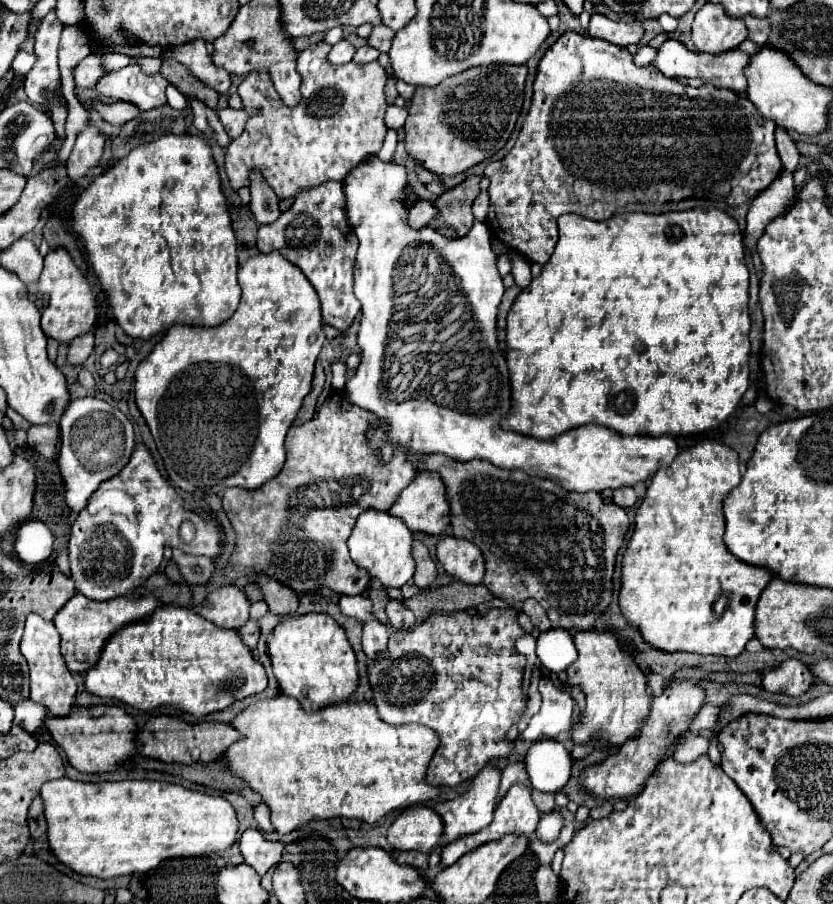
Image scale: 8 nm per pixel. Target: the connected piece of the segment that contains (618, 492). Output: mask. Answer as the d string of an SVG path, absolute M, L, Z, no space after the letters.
M622 486L622 488L616 488L614 490L614 504L622 506L622 508L634 506L636 500L638 500L638 496L636 496L634 488L630 488L630 486Z

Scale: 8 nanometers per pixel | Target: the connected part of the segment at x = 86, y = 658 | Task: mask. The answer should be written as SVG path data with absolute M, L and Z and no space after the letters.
M74 594L60 610L58 614L54 616L54 624L62 636L62 656L66 660L66 666L70 672L86 672L88 668L92 668L100 656L100 650L106 642L108 636L112 636L112 632L116 632L118 628L122 628L124 624L130 624L134 620L142 620L146 618L148 614L154 612L154 608L158 608L158 602L156 598L152 596L146 596L146 598L114 598L114 602L90 602L88 598L82 598L82 594Z

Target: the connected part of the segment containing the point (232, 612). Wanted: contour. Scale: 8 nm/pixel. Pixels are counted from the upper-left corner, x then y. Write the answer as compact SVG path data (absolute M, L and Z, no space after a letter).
M220 586L208 594L196 612L222 628L238 630L250 620L250 600L238 586Z

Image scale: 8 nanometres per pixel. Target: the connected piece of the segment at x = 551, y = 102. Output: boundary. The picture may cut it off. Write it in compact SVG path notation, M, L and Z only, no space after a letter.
M564 32L548 48L548 52L544 54L544 58L538 64L532 106L530 106L530 112L524 120L524 126L516 138L514 148L502 160L490 162L484 170L484 174L490 178L490 188L488 188L490 208L488 208L486 224L490 226L492 234L498 240L502 240L506 246L516 250L518 254L522 254L526 260L546 264L554 246L556 246L556 240L558 240L556 220L558 220L558 216L568 214L568 212L580 214L590 220L606 220L616 212L616 208L626 206L626 204L634 204L634 202L664 204L664 202L678 202L678 200L686 200L686 198L712 198L712 200L716 200L716 194L720 200L728 202L730 206L740 206L744 202L750 202L762 190L766 190L770 186L770 182L774 178L778 178L778 174L782 170L782 164L780 164L780 158L778 158L778 152L774 146L774 130L776 130L776 124L768 118L762 120L756 114L756 108L746 98L738 96L738 106L736 106L736 94L732 90L720 90L720 88L714 88L708 84L704 84L700 88L692 88L688 84L682 84L680 80L666 78L652 64L636 66L634 54L630 54L622 46L616 46L616 44L604 42L604 40L596 40L590 36L582 36L578 32Z

